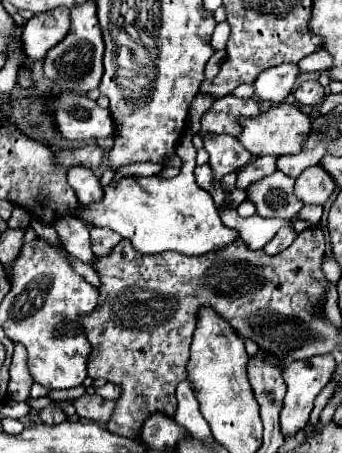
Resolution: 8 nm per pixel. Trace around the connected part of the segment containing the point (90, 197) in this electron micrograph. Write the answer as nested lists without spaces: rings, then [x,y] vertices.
[[[71,167],[69,173],[67,173],[67,181],[73,187],[73,191],[77,193],[77,199],[83,207],[103,199],[103,189],[101,189],[99,179],[95,177],[95,173],[91,169]]]

